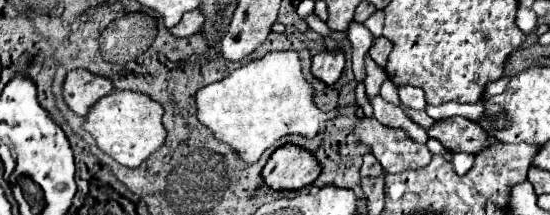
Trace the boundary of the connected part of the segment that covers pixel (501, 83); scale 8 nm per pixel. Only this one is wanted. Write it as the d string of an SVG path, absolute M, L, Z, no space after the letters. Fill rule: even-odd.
M503 76L497 82L489 82L489 84L487 84L487 88L485 88L485 92L483 93L483 99L489 99L501 94L507 87L510 80L510 76Z

